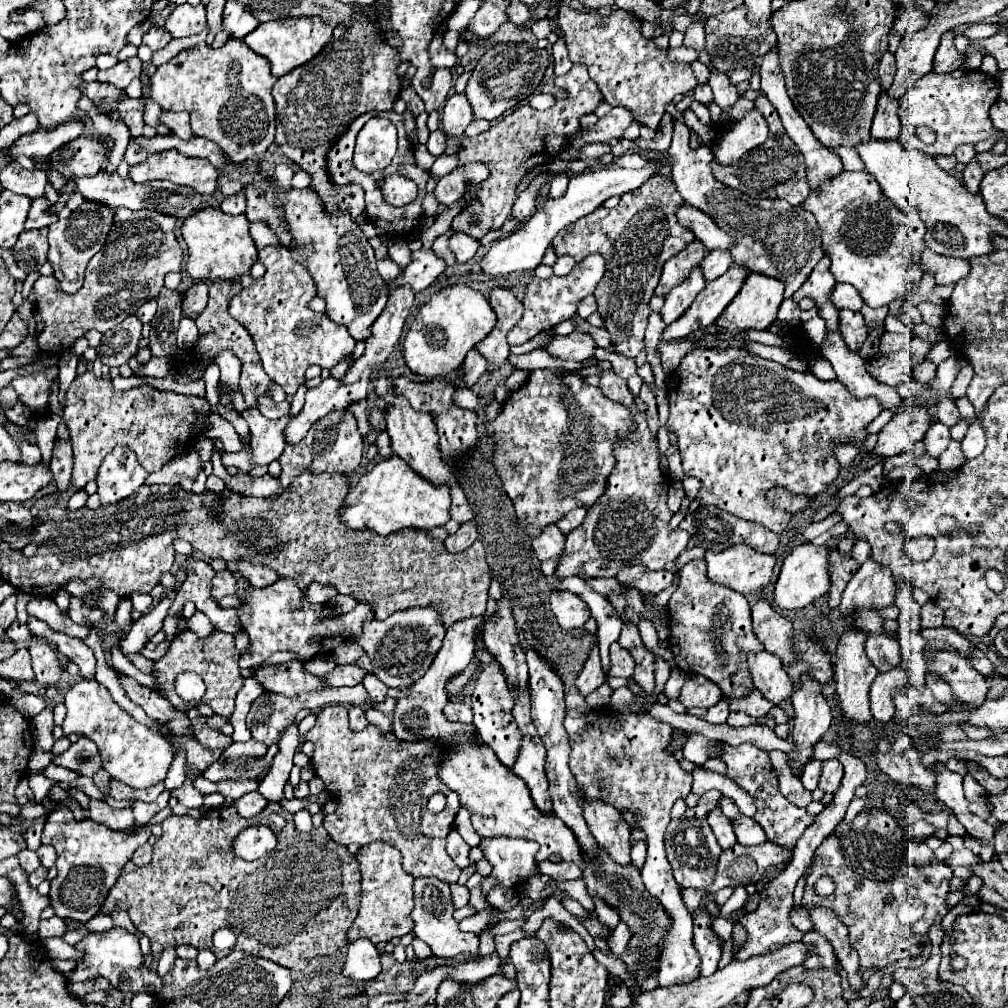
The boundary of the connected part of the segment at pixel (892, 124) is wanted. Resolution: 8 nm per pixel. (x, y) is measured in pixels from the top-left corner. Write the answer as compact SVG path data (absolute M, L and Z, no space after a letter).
M882 90L878 98L878 108L872 122L872 136L874 138L898 138L900 134L900 120L898 120L898 100L890 98L888 90Z

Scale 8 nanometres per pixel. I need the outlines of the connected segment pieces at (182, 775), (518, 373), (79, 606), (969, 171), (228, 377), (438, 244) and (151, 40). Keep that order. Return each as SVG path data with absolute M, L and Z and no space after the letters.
M176 754L174 762L170 764L170 770L166 774L166 780L164 780L164 786L166 790L174 790L178 786L182 786L186 780L186 772L184 772L184 754Z
M514 370L508 378L506 378L506 388L508 392L514 392L514 390L520 390L524 386L524 382L528 380L530 372L528 370Z
M72 597L69 604L69 616L77 624L94 625L104 618L104 610L100 608L91 610L82 604L77 597Z
M972 160L970 164L966 164L966 170L962 174L962 182L964 182L966 190L970 190L972 194L978 194L978 184L982 182L982 178L984 178L984 172L976 164L976 160Z
M230 350L220 352L214 362L220 368L220 404L226 410L236 412L230 394L236 392L236 388L238 388L238 378L240 378L240 366L242 366L242 362Z
M448 230L444 236L438 236L436 242L434 242L434 246L432 246L432 250L434 250L434 254L438 254L442 260L456 262L454 256L450 254L450 250L448 250L448 236L450 236L450 234L452 234L452 230Z
M150 28L144 36L144 44L150 46L150 50L160 50L170 42L170 32L166 32L164 28Z

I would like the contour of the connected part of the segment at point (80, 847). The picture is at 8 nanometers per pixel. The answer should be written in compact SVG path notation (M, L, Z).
M56 802L54 812L46 818L42 844L50 844L58 852L58 876L50 882L50 904L56 916L86 922L98 914L110 886L118 878L118 870L132 858L132 854L148 842L152 826L136 826L132 830L112 830L94 820L76 820L64 802Z

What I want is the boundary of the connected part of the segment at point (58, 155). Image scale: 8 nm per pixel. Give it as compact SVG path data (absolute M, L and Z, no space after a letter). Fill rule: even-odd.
M80 136L68 142L66 146L54 150L50 154L50 162L52 162L52 168L68 180L66 186L58 194L58 202L54 202L48 208L48 212L60 212L74 192L72 178L94 176L102 170L106 162L106 142L100 138L92 138L92 136Z

